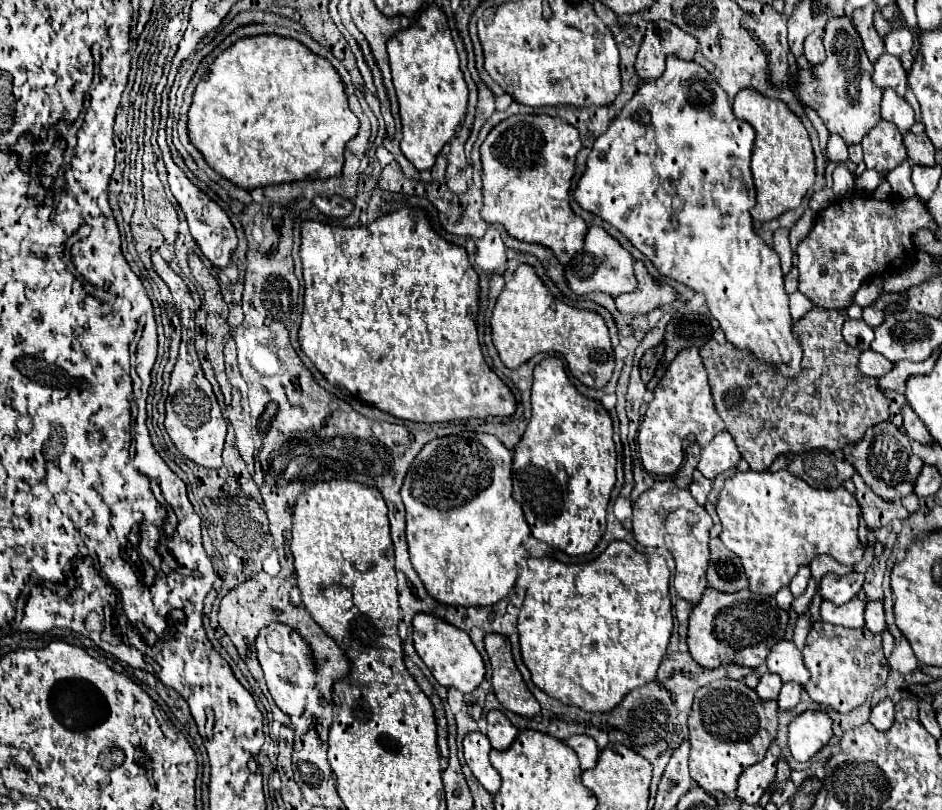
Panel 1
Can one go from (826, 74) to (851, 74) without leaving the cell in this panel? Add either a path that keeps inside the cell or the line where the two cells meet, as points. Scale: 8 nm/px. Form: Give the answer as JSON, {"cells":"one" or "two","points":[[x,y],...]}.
{"cells":"one","points":[[838,72]]}

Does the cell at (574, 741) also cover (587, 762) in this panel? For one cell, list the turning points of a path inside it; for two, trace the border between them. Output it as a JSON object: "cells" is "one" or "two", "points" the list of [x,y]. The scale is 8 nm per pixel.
{"cells":"one","points":[[586,743]]}

